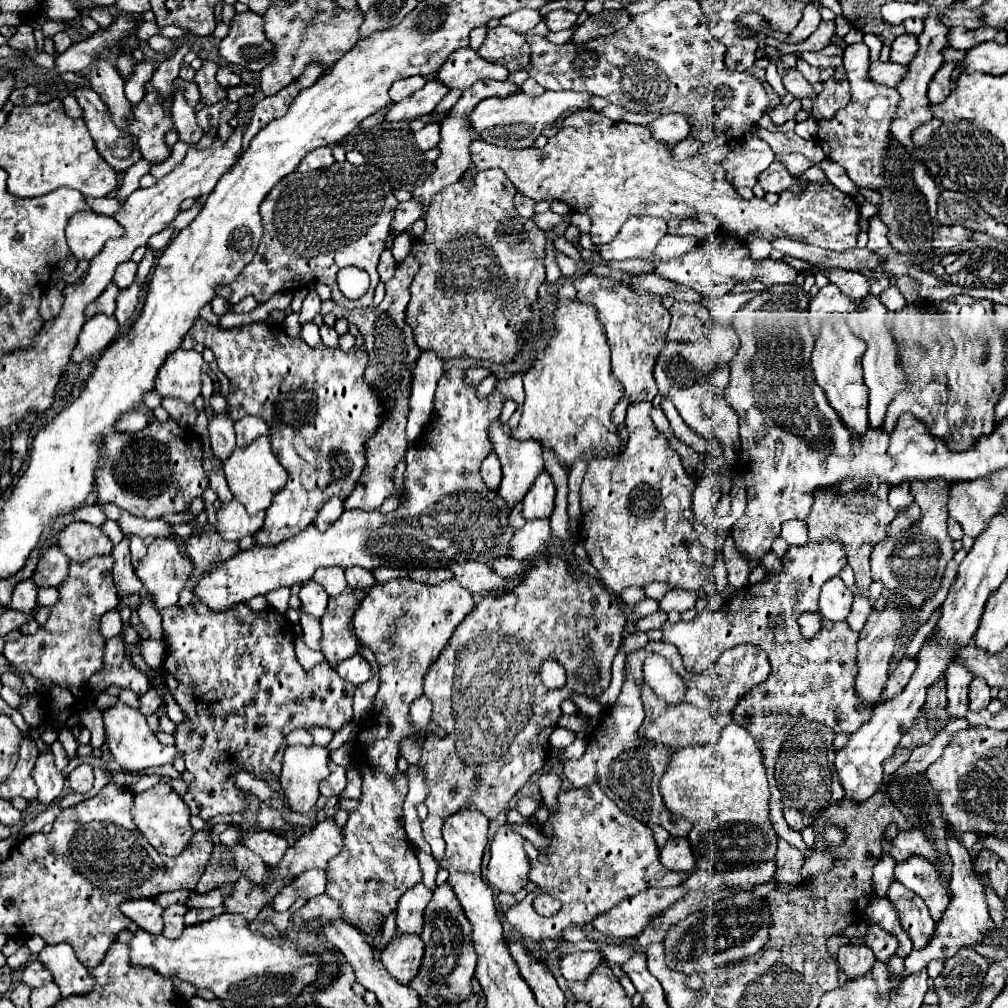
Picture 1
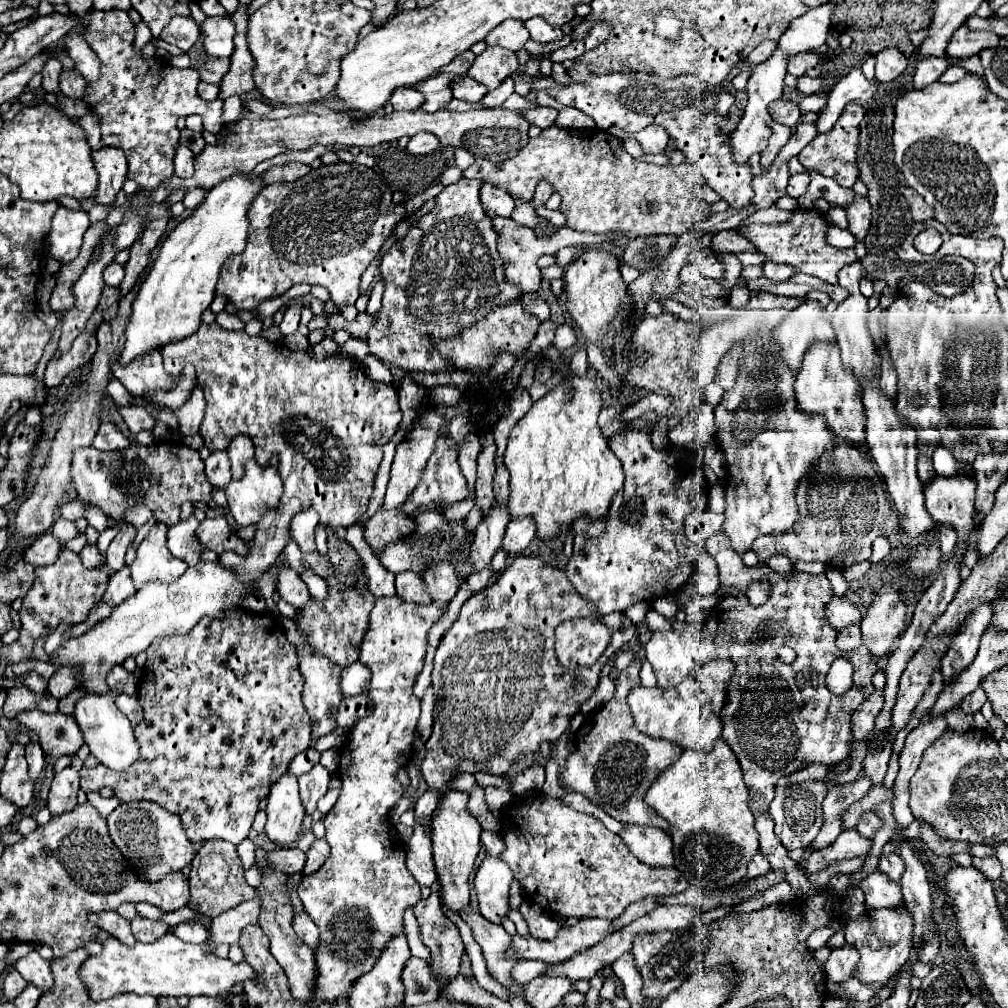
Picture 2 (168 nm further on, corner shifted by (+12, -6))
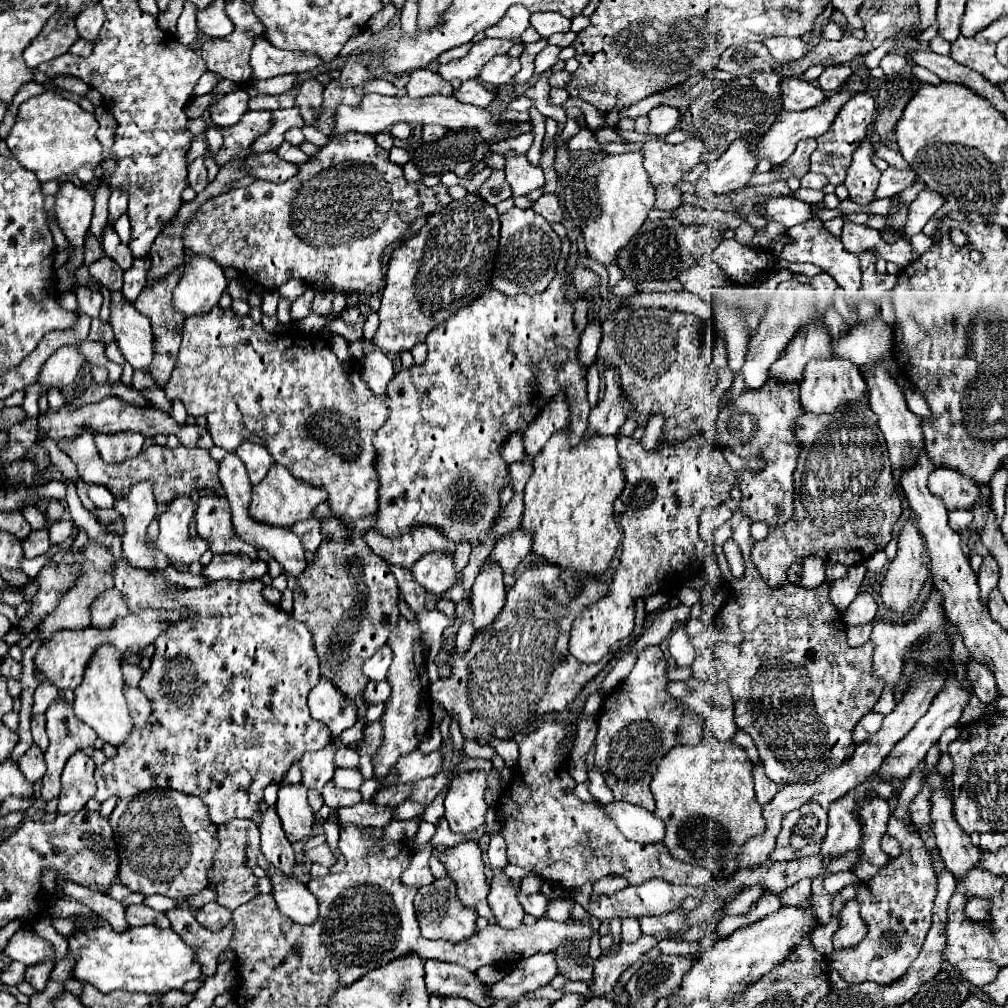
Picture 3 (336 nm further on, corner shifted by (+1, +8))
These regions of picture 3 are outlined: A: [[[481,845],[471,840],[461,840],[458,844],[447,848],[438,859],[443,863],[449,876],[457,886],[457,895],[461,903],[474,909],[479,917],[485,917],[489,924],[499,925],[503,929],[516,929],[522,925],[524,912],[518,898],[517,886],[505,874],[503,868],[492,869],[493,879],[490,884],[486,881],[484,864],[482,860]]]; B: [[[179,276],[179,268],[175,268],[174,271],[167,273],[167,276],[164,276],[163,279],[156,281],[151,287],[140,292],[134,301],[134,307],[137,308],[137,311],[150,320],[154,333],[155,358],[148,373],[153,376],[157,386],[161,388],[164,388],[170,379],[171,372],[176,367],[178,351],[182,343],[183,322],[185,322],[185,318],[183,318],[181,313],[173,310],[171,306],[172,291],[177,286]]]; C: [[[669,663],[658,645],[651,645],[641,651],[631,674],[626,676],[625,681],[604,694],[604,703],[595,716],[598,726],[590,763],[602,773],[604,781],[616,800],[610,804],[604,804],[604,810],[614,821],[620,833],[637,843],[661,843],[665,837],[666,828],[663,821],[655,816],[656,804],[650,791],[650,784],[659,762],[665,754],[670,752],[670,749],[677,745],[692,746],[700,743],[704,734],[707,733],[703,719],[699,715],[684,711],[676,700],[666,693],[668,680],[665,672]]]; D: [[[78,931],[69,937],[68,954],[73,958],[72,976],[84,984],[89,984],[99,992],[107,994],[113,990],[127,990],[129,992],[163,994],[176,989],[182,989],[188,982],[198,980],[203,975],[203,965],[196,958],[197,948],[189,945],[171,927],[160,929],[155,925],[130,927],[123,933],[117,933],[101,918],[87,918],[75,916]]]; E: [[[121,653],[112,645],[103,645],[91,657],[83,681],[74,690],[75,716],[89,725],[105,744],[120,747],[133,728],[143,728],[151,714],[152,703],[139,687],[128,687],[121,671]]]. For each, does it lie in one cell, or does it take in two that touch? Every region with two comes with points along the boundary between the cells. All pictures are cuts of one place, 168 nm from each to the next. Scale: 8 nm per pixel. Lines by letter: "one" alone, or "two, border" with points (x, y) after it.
A: two, border (490, 884), (486, 890), (486, 901), (496, 923)
B: one
C: two, border (616, 801), (624, 800), (631, 802), (654, 812)
D: one
E: two, border (126, 686), (123, 689), (123, 693), (134, 727)

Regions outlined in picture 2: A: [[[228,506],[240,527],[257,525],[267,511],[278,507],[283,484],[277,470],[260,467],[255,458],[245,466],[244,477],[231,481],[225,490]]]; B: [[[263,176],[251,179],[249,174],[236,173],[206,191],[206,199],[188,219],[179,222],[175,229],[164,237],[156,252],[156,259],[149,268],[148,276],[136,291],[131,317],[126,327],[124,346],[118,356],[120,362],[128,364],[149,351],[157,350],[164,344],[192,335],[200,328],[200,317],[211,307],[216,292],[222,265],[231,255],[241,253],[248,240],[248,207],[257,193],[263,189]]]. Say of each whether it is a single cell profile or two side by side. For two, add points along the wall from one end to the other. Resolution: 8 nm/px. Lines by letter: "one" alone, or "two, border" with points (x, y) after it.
A: one
B: one

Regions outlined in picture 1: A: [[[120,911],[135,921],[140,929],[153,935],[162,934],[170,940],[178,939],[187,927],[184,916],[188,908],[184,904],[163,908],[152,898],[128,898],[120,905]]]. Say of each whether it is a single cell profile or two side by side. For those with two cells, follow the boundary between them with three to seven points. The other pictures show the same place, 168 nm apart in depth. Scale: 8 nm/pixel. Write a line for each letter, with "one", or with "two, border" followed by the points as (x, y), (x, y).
A: two, border (164, 908), (162, 914), (162, 933)

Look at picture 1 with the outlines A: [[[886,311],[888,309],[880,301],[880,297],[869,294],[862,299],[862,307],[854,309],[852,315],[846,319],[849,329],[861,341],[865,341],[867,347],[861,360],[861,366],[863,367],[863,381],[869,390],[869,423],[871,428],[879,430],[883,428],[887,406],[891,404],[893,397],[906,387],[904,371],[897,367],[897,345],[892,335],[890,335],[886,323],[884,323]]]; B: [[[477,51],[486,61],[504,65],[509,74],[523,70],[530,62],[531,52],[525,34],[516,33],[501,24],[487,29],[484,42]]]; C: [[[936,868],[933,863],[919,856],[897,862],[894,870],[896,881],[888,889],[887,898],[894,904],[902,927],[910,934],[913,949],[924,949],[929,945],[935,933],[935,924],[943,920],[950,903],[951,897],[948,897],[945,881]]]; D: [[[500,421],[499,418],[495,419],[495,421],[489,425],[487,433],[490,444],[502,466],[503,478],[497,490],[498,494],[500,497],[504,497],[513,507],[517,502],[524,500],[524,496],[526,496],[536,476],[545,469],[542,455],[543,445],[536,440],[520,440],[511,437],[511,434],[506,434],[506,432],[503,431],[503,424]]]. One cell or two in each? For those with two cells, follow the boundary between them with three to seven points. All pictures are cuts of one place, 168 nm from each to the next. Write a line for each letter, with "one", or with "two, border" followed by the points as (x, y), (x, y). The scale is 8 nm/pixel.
A: one
B: one
C: two, border (895, 882), (901, 882), (921, 898), (935, 923)
D: one

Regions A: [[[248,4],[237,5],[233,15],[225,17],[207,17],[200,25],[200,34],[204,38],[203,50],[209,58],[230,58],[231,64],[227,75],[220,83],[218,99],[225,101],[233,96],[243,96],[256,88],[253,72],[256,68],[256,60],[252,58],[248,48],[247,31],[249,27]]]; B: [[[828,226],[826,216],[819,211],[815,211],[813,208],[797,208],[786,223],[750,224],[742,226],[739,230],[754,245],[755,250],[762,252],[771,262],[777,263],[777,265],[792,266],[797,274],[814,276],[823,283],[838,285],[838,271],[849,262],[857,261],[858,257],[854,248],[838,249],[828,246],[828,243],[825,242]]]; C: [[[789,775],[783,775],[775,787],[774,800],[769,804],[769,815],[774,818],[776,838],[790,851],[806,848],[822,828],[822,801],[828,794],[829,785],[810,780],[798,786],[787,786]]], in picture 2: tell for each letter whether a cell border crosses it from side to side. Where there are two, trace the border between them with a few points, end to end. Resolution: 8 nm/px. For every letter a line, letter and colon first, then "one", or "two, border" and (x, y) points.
A: two, border (229, 16), (229, 20), (235, 28), (232, 40), (233, 50), (230, 57)
B: one
C: one

